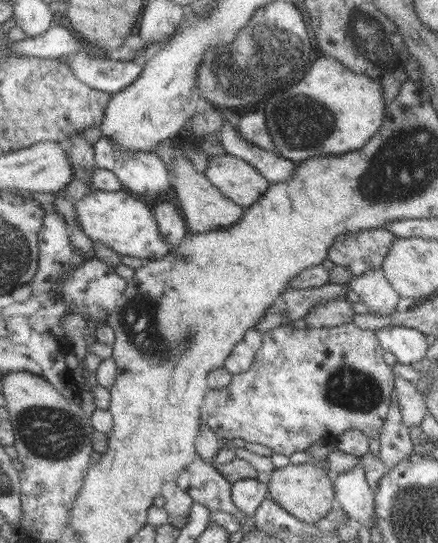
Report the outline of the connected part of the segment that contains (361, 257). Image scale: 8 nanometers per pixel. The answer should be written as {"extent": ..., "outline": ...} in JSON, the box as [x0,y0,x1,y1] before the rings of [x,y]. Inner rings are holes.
{"extent":[327,227,396,276],"outline":[[[383,227],[342,233],[327,247],[327,259],[335,265],[348,266],[357,276],[370,268],[380,268],[383,257],[396,238]]]}

